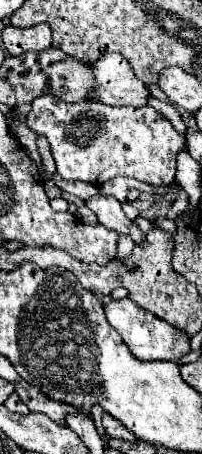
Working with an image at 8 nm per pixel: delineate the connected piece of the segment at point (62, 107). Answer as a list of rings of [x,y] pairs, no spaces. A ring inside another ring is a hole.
[[[45,94],[33,100],[27,126],[47,136],[57,172],[63,180],[83,180],[95,186],[115,176],[131,176],[155,188],[167,186],[175,180],[175,156],[185,146],[185,138],[151,106],[131,108],[107,106],[103,102],[69,104],[53,98],[53,94]]]

